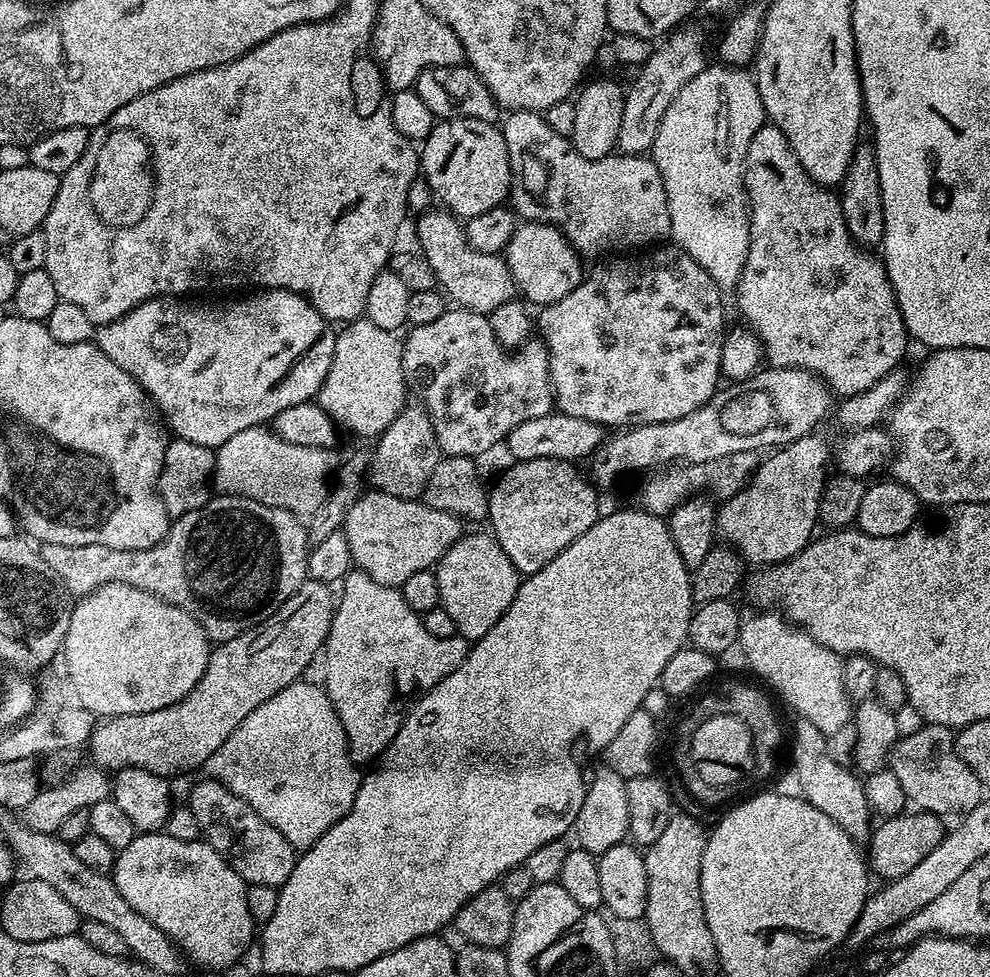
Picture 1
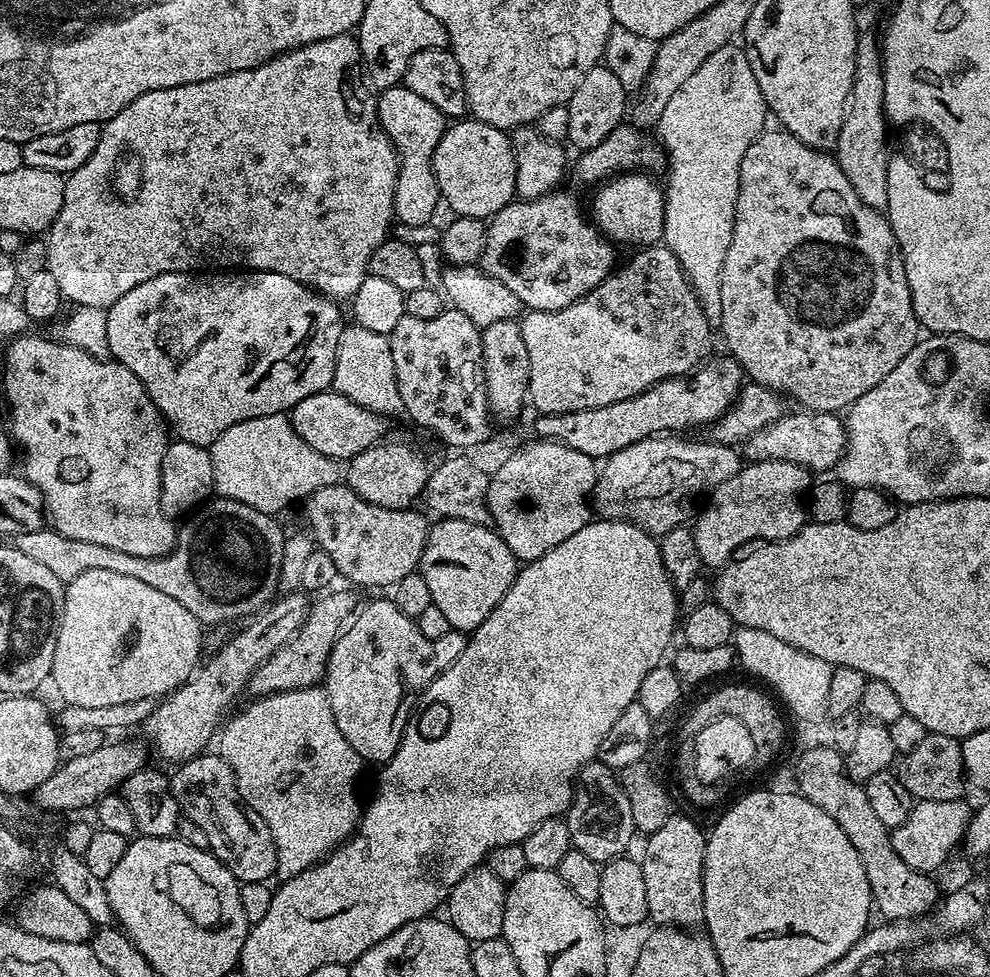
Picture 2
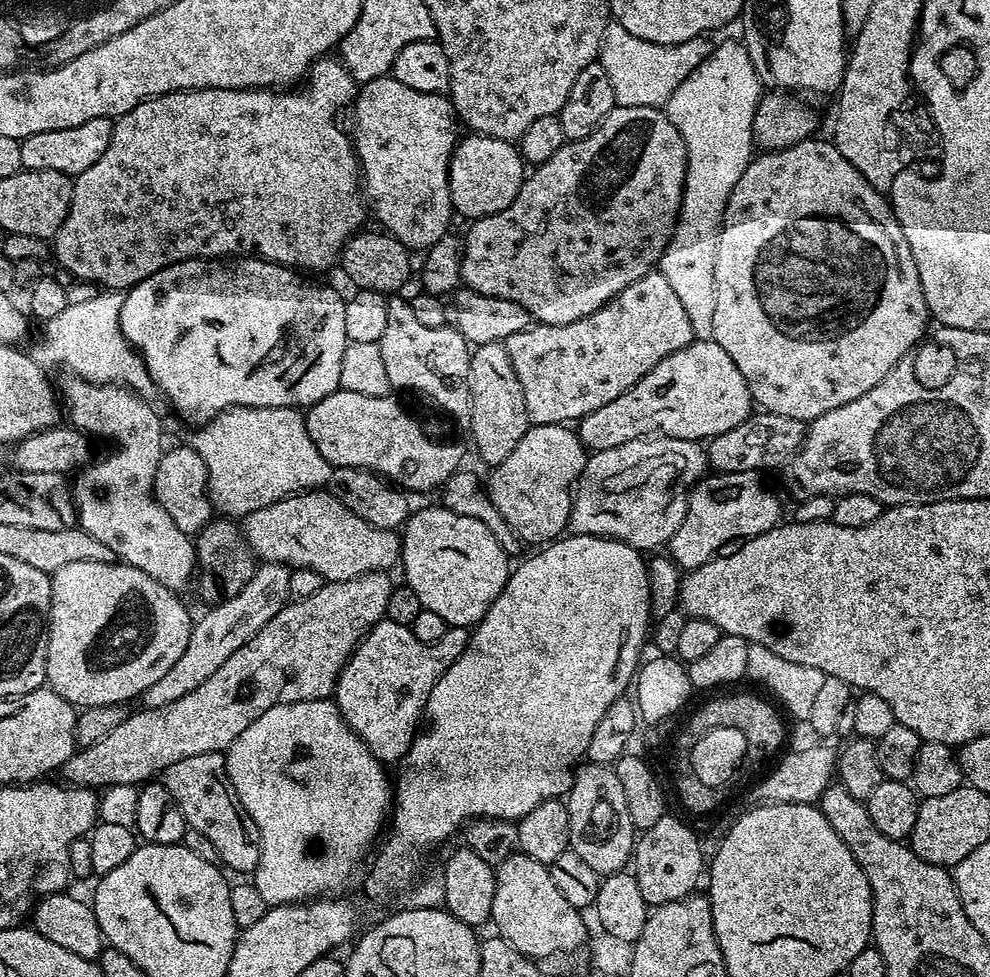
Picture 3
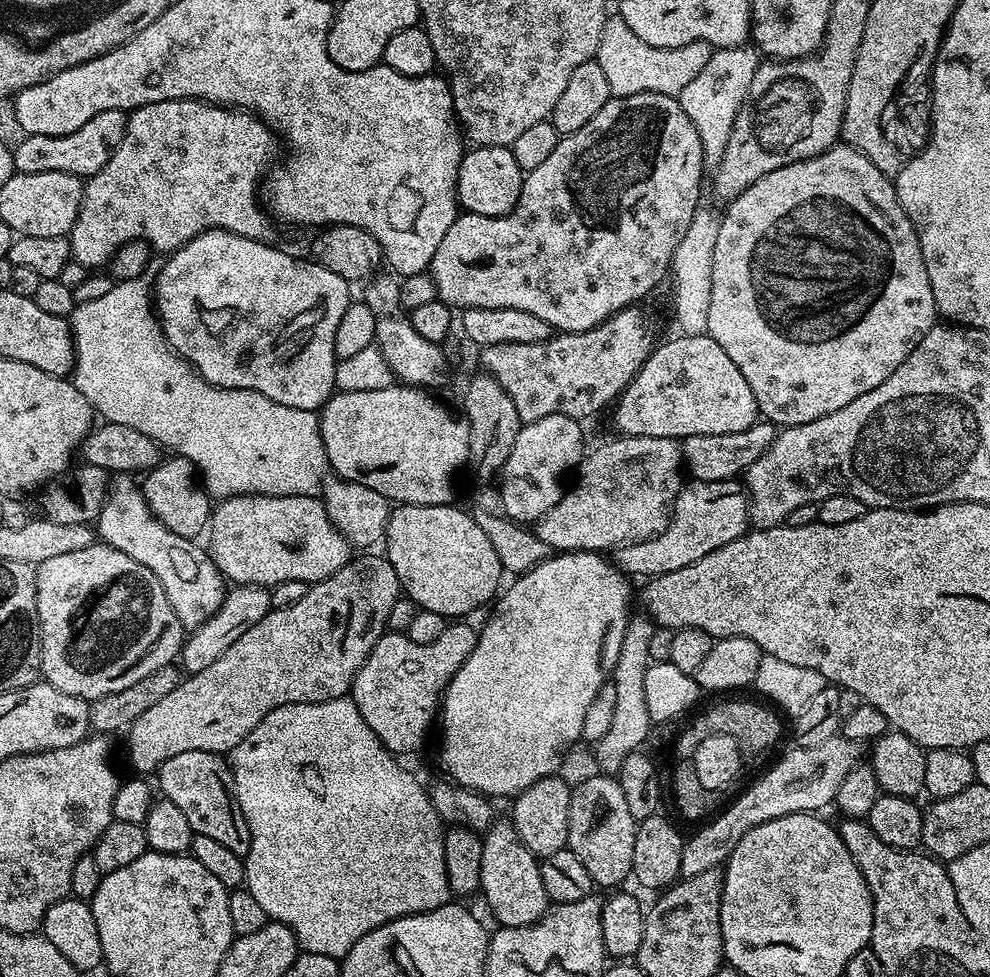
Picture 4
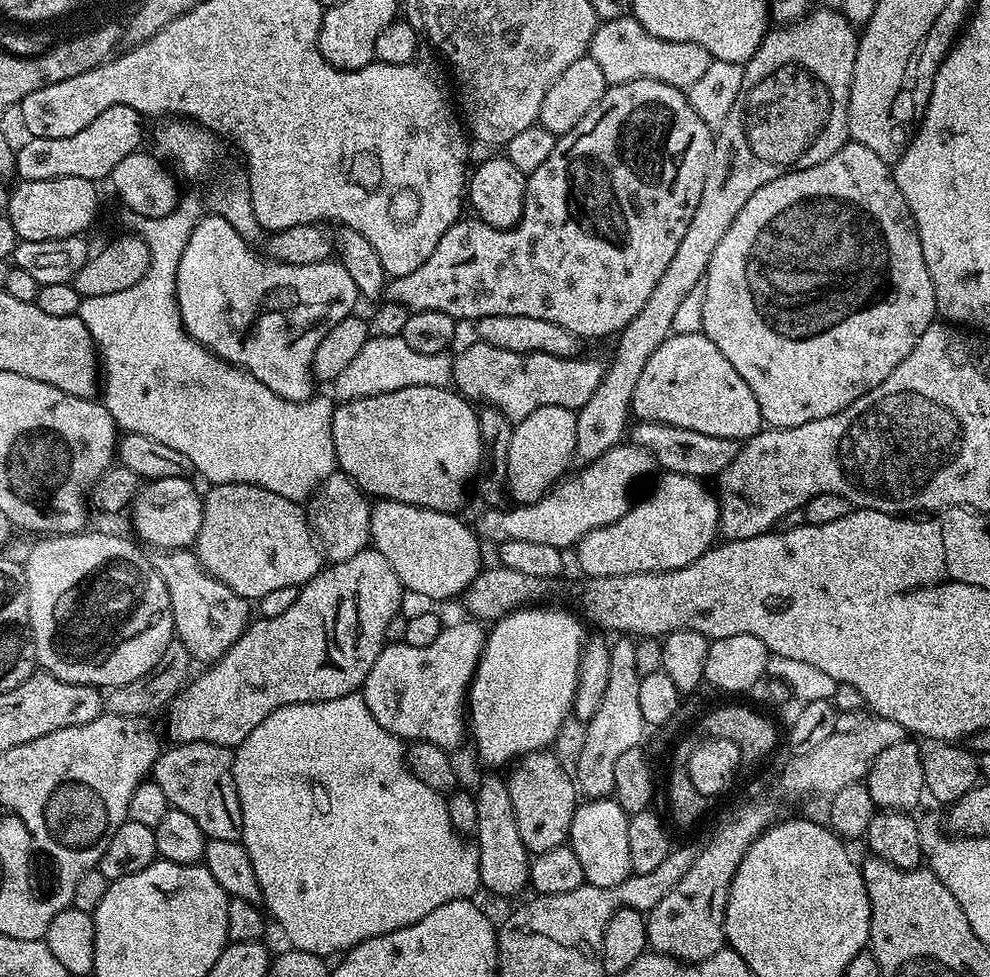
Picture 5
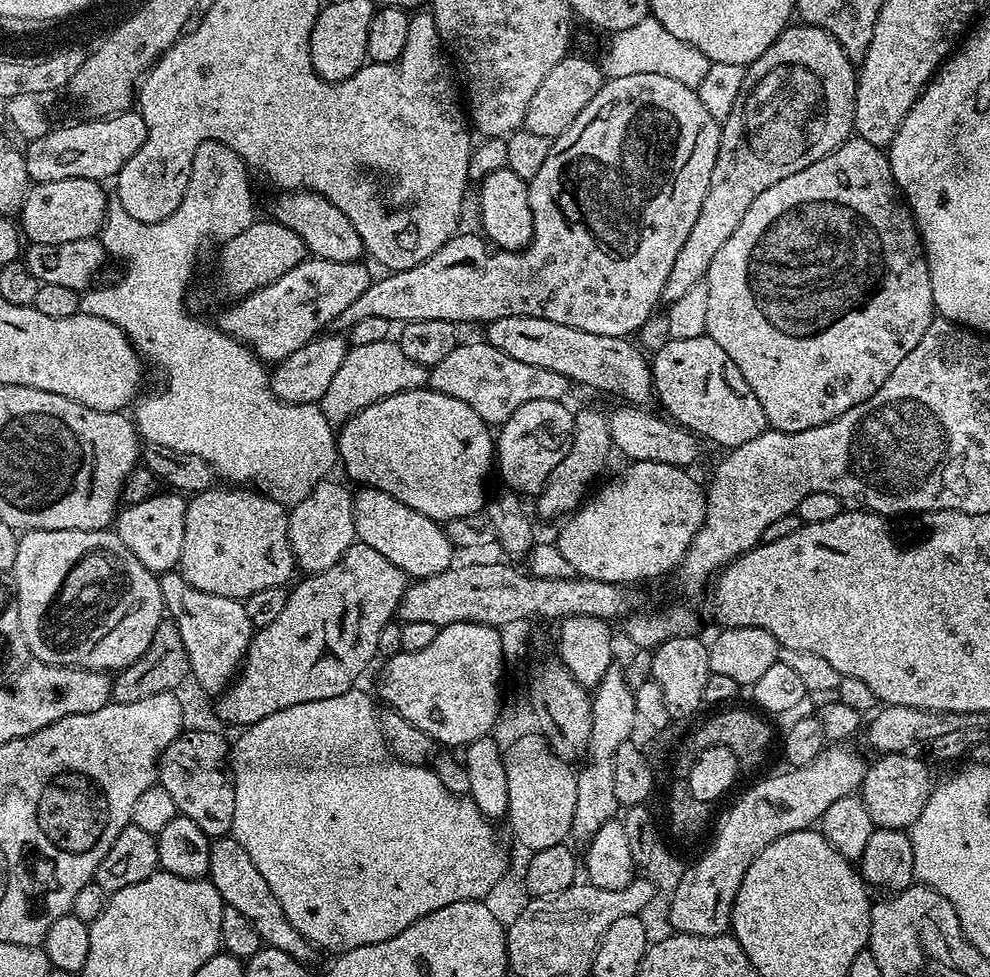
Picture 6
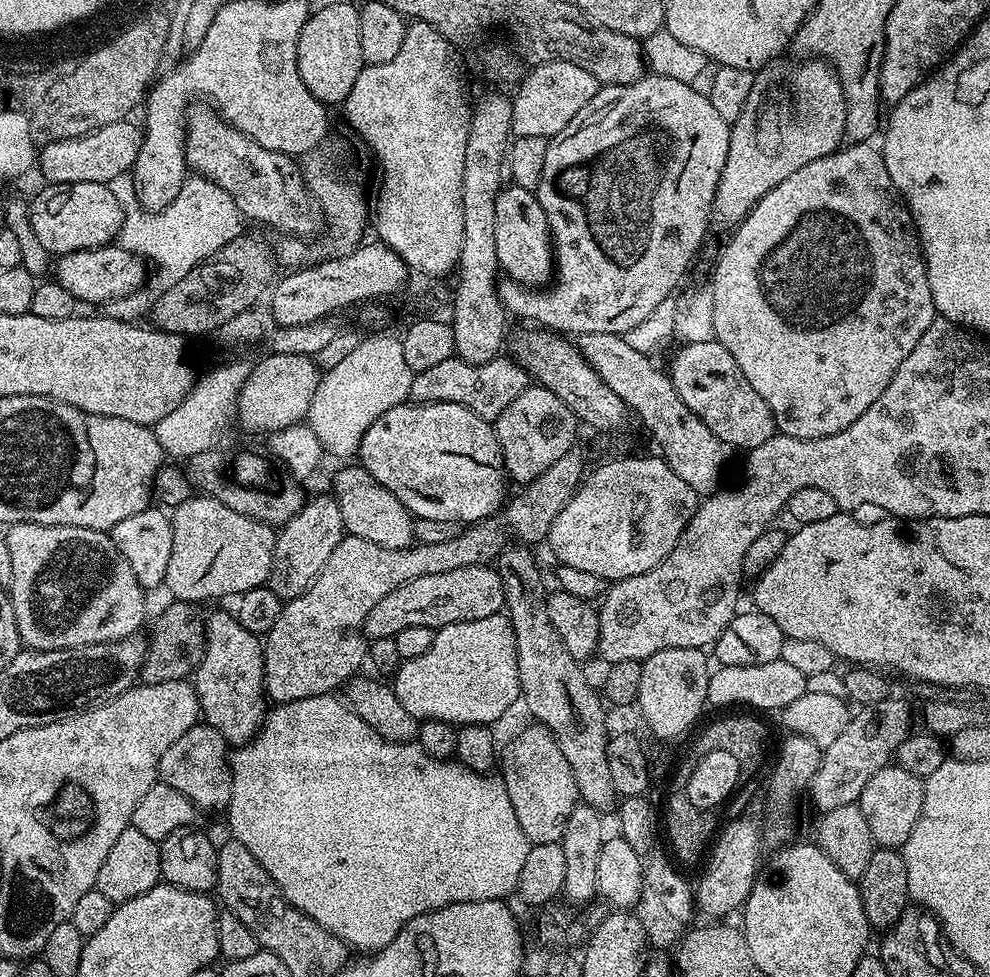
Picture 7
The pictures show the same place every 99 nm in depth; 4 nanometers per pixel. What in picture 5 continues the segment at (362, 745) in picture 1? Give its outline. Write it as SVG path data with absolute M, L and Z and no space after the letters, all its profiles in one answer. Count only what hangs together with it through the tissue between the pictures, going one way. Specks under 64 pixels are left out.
M479 623L452 624L441 627L438 638L430 646L410 646L403 642L385 643L384 649L374 658L370 674L366 674L362 695L374 722L401 742L425 740L445 750L453 750L466 740L466 697L468 685L484 652L486 632Z

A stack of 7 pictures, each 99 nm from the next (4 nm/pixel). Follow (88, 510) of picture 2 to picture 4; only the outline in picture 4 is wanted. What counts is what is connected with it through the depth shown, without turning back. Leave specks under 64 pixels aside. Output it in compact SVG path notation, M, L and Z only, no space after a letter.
M120 474L111 481L108 497L100 511L99 539L114 550L122 550L122 554L130 554L130 558L134 558L134 562L142 562L142 566L146 566L150 570L150 574L154 574L154 578L158 578L158 582L162 582L162 590L166 590L166 598L170 602L174 614L178 614L184 629L191 630L202 626L222 606L226 595L226 581L216 568L216 563L212 561L211 555L203 547L200 549L196 545L195 539L182 534L174 534L174 530L170 530L166 526L162 526L162 522L158 522L158 518L146 502L143 487L137 481L135 484L132 480L135 479L131 475Z

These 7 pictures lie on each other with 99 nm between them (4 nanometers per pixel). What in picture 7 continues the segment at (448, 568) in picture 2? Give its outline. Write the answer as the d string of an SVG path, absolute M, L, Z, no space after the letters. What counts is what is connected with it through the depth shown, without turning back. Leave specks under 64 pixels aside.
M359 466L344 468L336 476L331 491L338 502L338 510L342 510L342 522L345 533L349 536L366 538L366 542L374 542L378 546L386 546L390 550L411 548L414 543L414 517L412 513L382 486L369 472Z

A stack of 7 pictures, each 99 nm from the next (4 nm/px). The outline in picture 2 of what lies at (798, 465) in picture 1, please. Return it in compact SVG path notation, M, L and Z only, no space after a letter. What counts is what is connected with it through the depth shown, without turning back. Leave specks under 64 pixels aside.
M753 460L745 463L734 478L726 478L726 482L712 489L707 497L708 505L695 513L691 525L701 565L705 569L719 570L753 542L788 540L800 531L806 523L806 493L810 487L808 476L809 469L794 462Z

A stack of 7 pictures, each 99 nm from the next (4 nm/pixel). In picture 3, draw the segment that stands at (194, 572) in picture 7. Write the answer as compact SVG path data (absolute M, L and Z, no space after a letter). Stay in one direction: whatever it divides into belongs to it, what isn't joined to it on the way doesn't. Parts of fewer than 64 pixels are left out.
M309 490L306 492L298 492L294 496L287 496L285 500L274 502L270 506L262 506L262 510L254 510L249 516L243 517L242 531L244 533L244 539L247 547L251 549L251 551L255 553L255 555L259 557L261 561L269 564L287 564L289 569L309 568L310 570L318 570L326 582L358 578L367 572L383 572L391 569L391 564L395 565L400 559L400 536L397 535L393 529L379 528L370 522L366 522L360 518L358 514L354 512L354 510L350 510L345 504L343 504L343 502L341 502L337 496L332 495L332 493L327 490Z

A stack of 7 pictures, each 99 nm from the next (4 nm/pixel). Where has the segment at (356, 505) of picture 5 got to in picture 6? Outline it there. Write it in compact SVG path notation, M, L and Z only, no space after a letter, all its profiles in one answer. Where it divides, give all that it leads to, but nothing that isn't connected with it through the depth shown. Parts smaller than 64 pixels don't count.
M335 478L318 482L302 502L291 505L288 514L288 537L297 569L301 573L311 574L330 570L346 554L346 550L357 543L354 530L353 493L347 492Z

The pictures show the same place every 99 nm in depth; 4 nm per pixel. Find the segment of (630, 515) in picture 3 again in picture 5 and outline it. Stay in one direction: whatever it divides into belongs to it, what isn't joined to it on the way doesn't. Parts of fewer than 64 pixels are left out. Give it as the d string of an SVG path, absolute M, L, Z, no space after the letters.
M615 444L613 448L606 450L606 454L602 454L602 458L592 464L583 465L579 469L581 472L573 471L567 478L561 479L552 491L538 498L538 502L516 504L512 508L485 507L485 512L474 523L474 531L481 541L493 540L492 544L496 546L507 540L517 540L540 542L561 550L571 549L579 544L583 536L590 534L590 530L610 526L610 522L618 522L618 518L626 515L630 507L628 495L631 494L632 487L643 476L657 471L657 468L656 459L637 444Z

